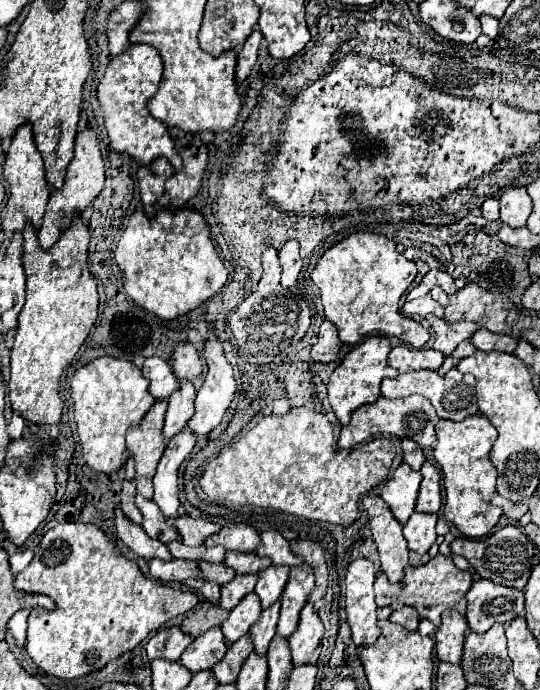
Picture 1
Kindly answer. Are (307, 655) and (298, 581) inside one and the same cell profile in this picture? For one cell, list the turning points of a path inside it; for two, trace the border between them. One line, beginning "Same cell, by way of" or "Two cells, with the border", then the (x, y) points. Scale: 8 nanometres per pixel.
Two cells, with the border (288, 639), (297, 631), (297, 628), (299, 627), (301, 612), (308, 603)

